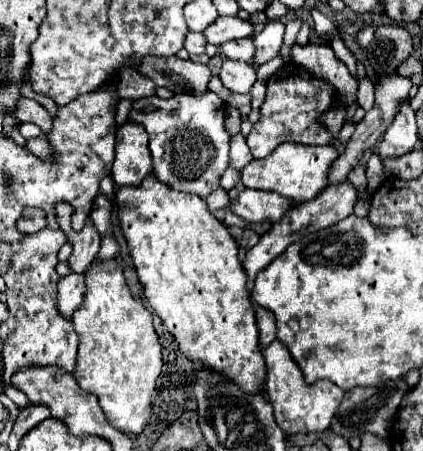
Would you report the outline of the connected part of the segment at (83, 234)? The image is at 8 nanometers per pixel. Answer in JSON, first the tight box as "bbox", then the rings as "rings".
{"bbox":[67,218,101,274],"rings":[[[87,218],[81,232],[69,230],[67,240],[73,246],[73,254],[69,256],[69,266],[71,266],[73,272],[83,274],[91,266],[91,262],[97,258],[97,252],[99,252],[99,246],[101,246],[101,236],[95,230],[91,218]]]}

